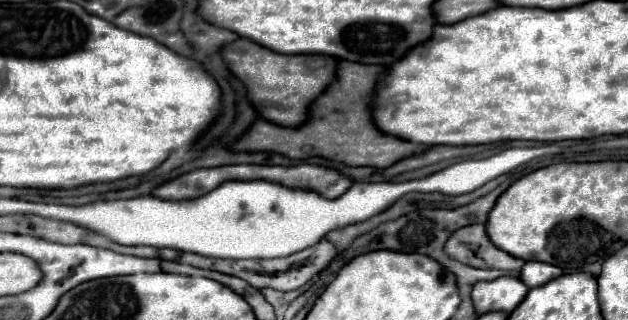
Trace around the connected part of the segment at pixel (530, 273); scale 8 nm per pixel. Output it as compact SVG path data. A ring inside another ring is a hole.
M529 261L523 265L523 271L521 271L521 281L527 285L527 287L541 287L543 283L549 283L551 279L559 277L563 271L555 265L549 265L549 263L541 263L541 261Z

